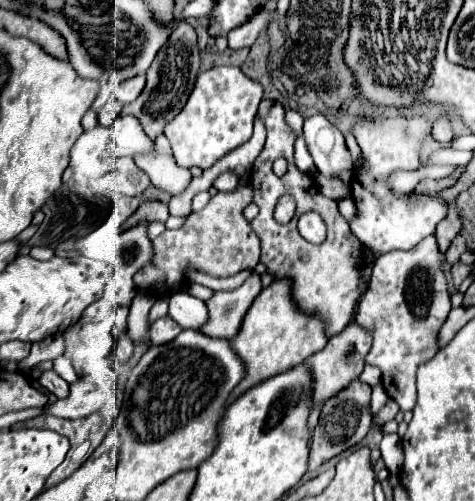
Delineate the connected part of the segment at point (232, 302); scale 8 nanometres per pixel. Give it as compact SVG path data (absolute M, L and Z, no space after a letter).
M251 274L239 288L231 292L215 292L211 300L207 300L209 308L209 324L201 332L215 338L231 338L237 328L241 326L241 320L255 300L255 296L261 292L261 280L259 274Z

